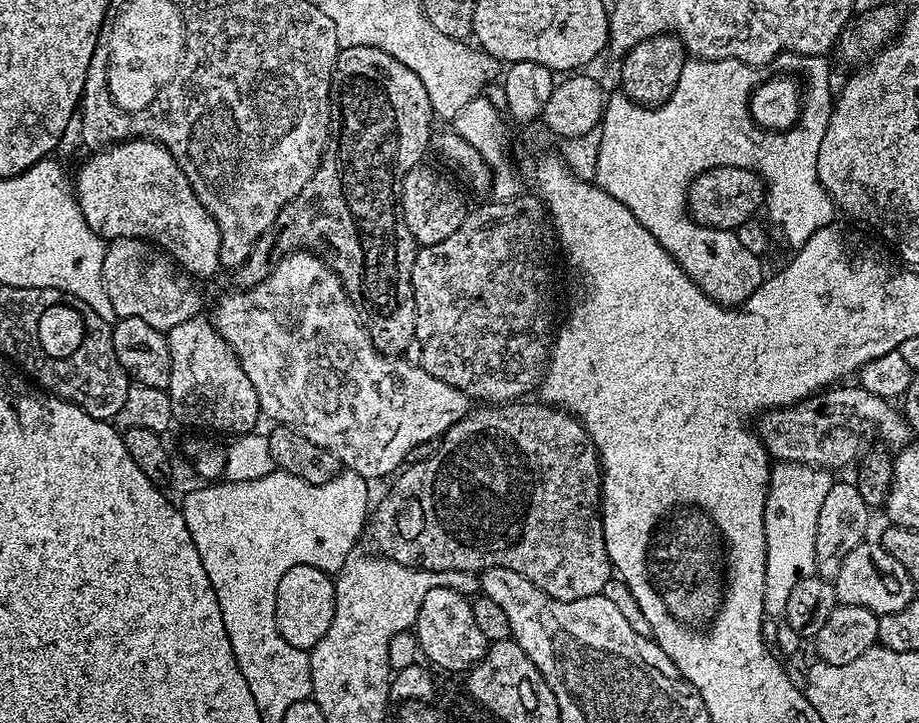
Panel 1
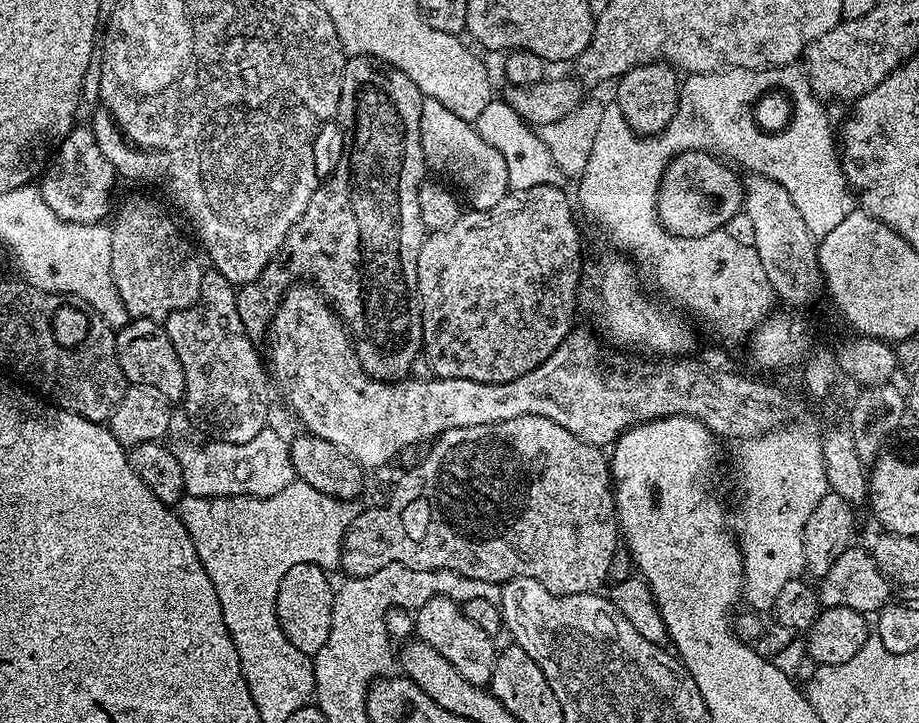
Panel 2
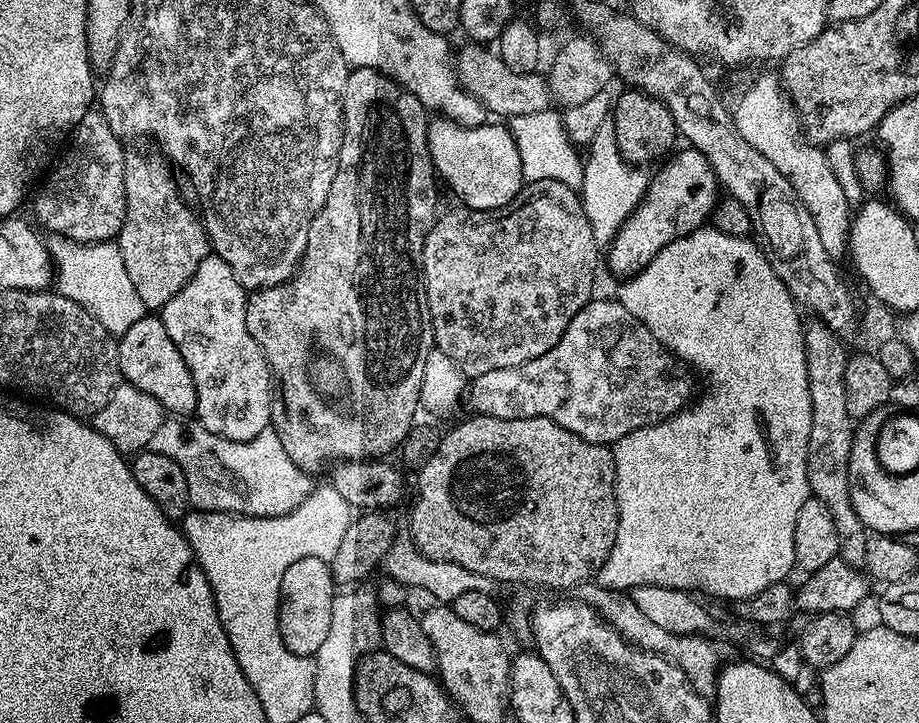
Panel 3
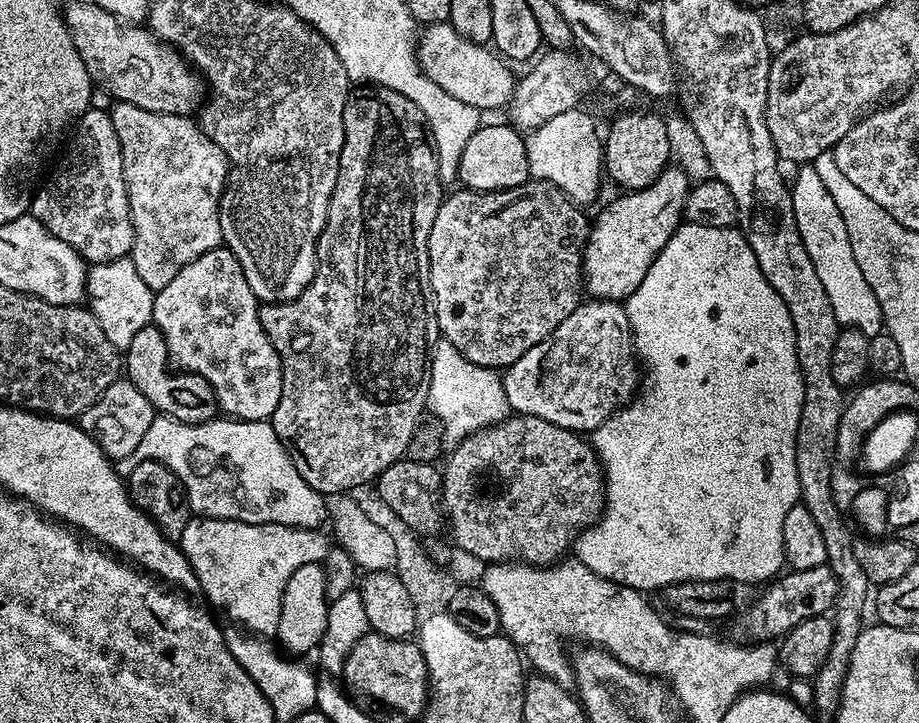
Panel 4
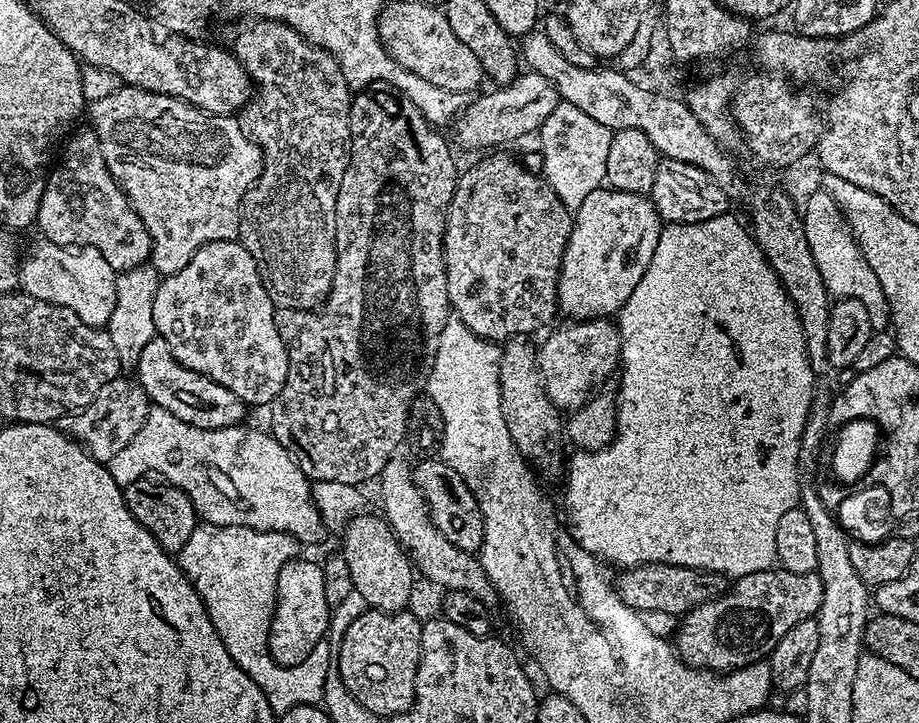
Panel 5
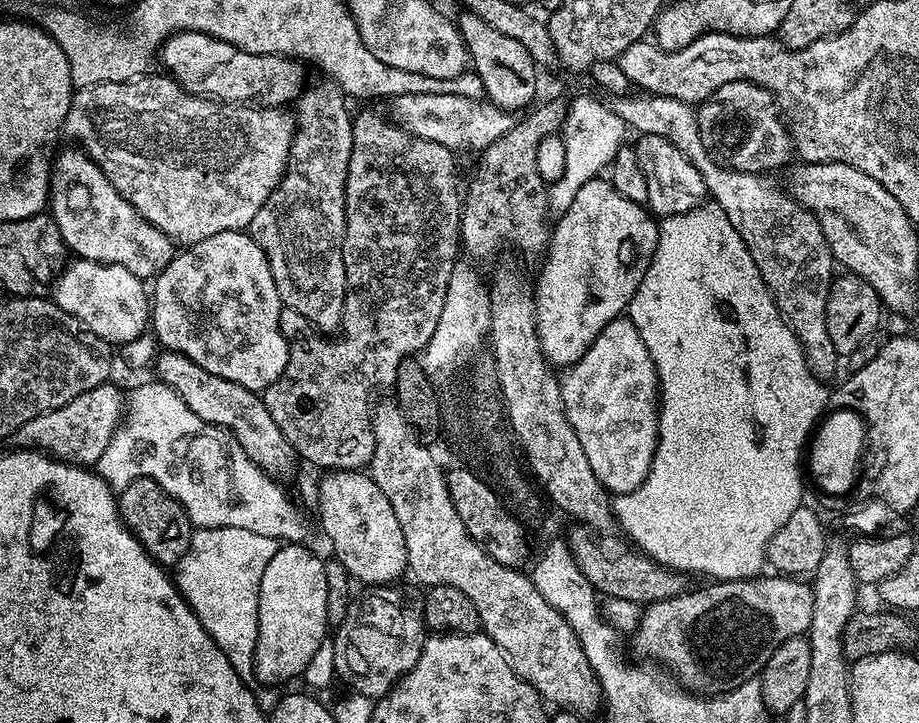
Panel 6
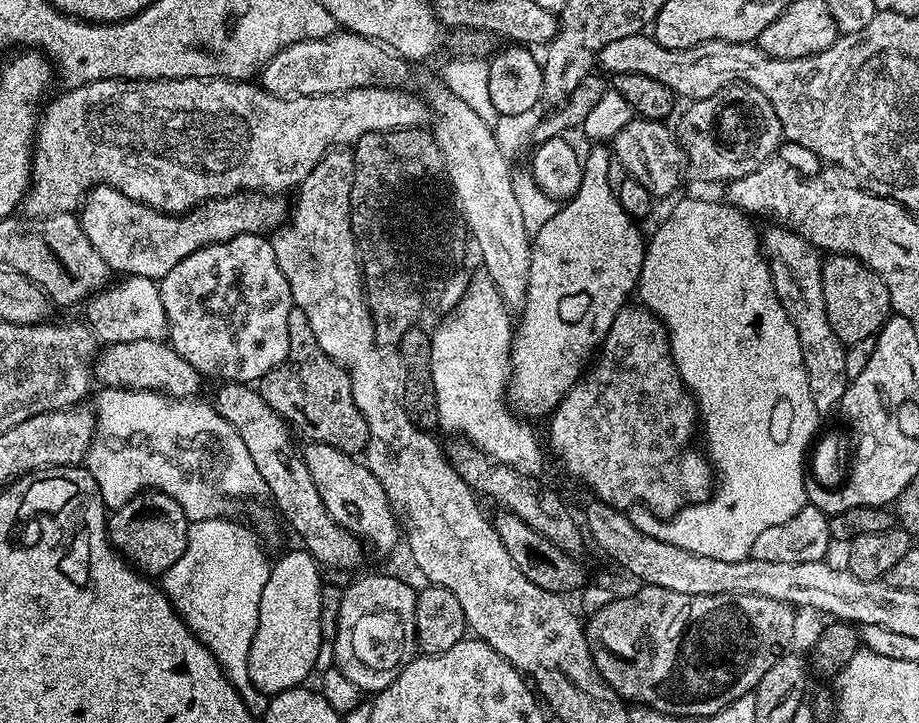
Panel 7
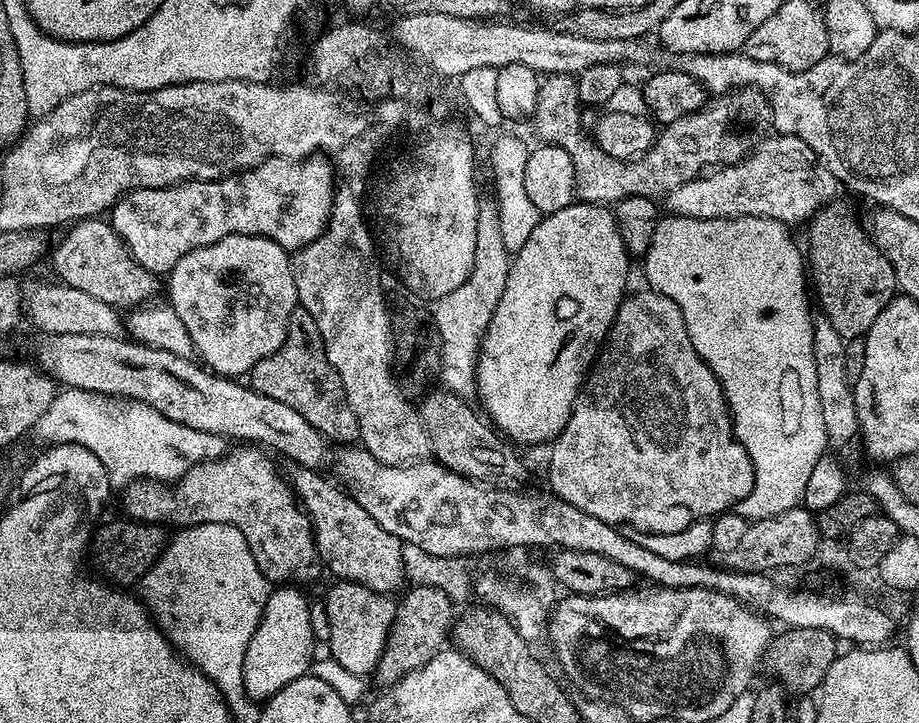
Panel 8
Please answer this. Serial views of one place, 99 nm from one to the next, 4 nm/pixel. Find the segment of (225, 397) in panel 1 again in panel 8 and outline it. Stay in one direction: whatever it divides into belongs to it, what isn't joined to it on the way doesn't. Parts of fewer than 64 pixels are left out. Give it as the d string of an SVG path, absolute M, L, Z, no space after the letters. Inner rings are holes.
M230 235L210 246L190 250L190 254L167 273L166 296L167 292L167 303L186 326L193 339L195 355L203 366L219 376L231 378L247 377L262 358L280 349L288 333L290 314L298 308L289 249L265 236Z

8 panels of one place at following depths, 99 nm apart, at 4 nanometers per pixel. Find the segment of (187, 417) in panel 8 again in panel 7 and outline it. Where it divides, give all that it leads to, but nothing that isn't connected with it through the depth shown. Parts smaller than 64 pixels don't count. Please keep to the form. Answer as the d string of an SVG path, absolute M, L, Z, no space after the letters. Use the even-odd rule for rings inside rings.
M154 339L107 345L94 362L94 376L105 387L162 392L171 399L189 399L197 395L202 383L200 373L169 343ZM312 440L308 444L306 450L301 451L301 456L330 518L334 518L338 526L351 532L367 547L369 544L380 552L390 551L399 540L401 543L402 528L401 525L400 528L396 525L396 516L392 513L393 501L389 499L385 488L367 465L363 461L358 462L359 459L351 453L340 451L325 443Z

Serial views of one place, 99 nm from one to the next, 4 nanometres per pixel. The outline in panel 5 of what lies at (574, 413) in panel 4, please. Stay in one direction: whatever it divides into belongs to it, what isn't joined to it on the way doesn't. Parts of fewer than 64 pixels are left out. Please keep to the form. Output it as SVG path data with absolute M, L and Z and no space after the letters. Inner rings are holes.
M611 319L578 320L552 332L538 348L540 379L552 405L561 410L581 408L620 362L620 329Z

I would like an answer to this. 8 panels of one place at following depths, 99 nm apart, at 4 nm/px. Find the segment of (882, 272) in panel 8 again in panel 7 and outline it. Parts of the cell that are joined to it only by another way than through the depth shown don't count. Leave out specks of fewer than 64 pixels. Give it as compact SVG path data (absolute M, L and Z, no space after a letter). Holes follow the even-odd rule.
M832 254L824 260L822 294L826 298L826 318L830 318L834 334L838 334L838 338L846 346L862 342L862 338L875 336L892 312L886 282L882 282L882 278L878 278L878 274L870 270L870 266L853 256Z

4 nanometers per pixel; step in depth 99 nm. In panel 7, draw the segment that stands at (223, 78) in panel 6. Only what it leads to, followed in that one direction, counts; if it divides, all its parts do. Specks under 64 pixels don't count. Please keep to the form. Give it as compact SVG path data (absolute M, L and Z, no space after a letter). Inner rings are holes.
M337 30L321 40L303 40L286 46L258 73L260 87L275 96L325 96L338 94L355 88L371 88L373 86L400 86L408 76L409 61L403 60L395 52L388 51L383 44L375 40L359 36L347 30Z

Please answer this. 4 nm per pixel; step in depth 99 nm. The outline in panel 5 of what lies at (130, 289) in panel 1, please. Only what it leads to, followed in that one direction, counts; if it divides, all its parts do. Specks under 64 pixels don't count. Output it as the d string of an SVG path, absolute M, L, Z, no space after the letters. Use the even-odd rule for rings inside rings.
M122 86L118 90L114 90L114 94L106 94L106 98L91 101L86 116L92 119L88 119L90 127L96 132L97 138L100 139L102 158L106 162L110 174L116 179L116 185L124 191L128 201L132 203L132 208L140 215L146 230L150 234L152 239L150 264L160 273L161 277L178 274L178 270L182 270L182 266L186 266L186 262L190 262L190 258L194 258L194 254L203 244L218 242L219 240L235 240L239 237L240 214L244 195L252 189L252 185L260 177L260 172L264 169L264 155L260 152L260 147L256 145L256 141L248 135L243 123L235 115L211 116L208 112L203 112L201 108L187 104L185 100L176 100L172 96L151 92L145 88Z

